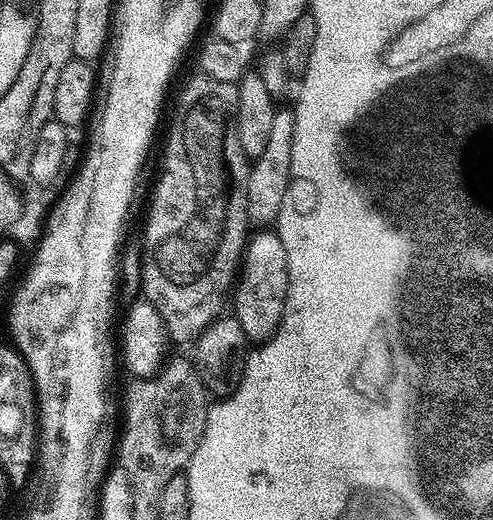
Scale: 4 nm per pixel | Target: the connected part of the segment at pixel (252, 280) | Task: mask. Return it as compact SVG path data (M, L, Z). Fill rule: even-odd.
M275 229L261 230L264 230L261 234L253 233L245 245L244 257L238 271L238 281L234 286L234 298L236 294L234 317L242 326L242 332L248 340L254 340L254 338L263 340L276 331L288 299L286 248L282 248L282 240Z

